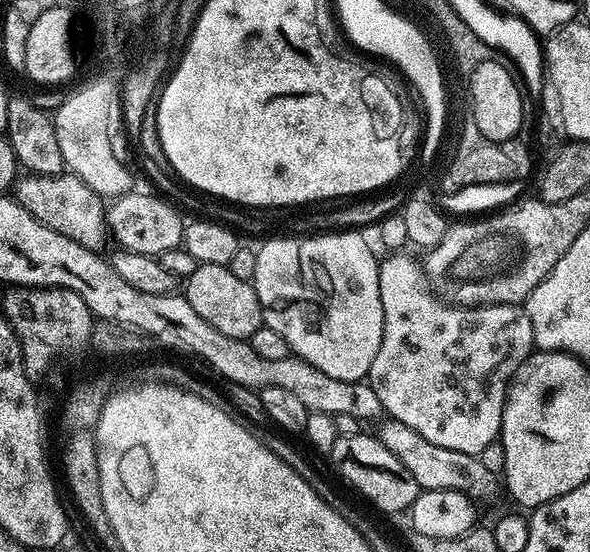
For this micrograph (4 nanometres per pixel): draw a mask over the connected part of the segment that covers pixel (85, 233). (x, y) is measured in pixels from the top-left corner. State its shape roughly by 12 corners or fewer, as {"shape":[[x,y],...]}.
{"shape":[[74,174],[16,179],[47,228],[100,251],[106,203]]}

